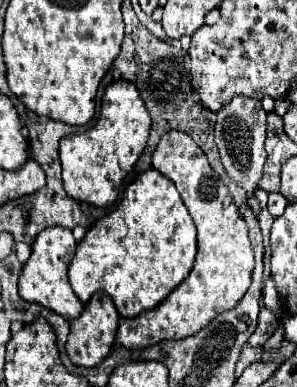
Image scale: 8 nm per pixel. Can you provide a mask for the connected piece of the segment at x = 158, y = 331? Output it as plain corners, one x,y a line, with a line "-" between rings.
166,132
152,154
152,166
176,184
182,202
198,228
198,254
188,278
156,308
142,312
136,318
120,320
116,340
130,350
196,334
218,314
238,304
250,286
250,276
254,270
254,252
248,240
248,226
238,214
228,188
212,170
200,146
196,146
196,142
184,132

